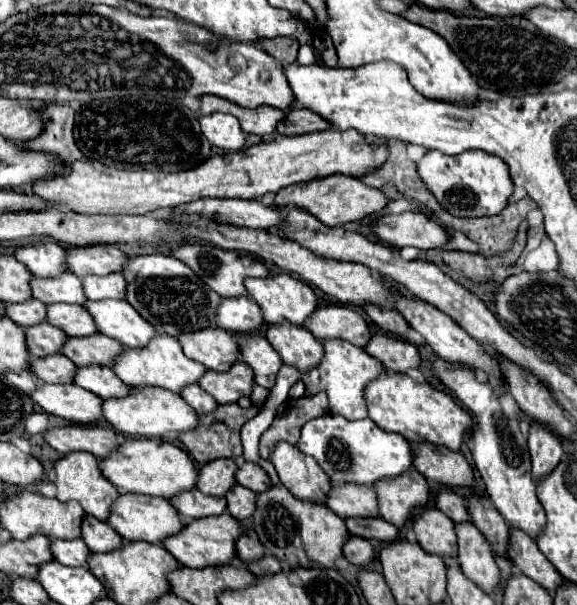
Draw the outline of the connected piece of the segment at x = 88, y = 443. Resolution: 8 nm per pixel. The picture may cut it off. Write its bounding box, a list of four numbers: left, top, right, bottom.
[45,425,123,459]

